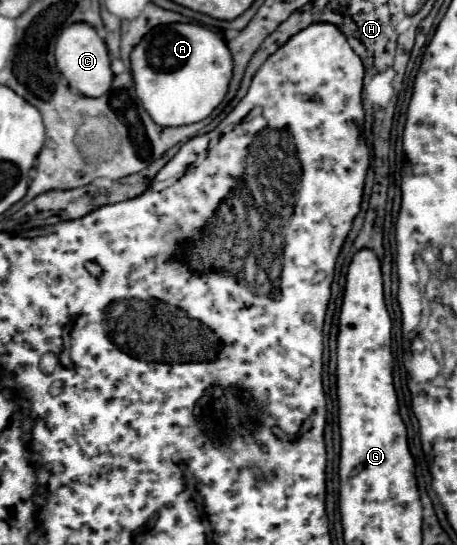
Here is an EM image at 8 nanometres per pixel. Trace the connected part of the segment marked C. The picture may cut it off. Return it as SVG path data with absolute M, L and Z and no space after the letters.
M85 22L67 26L57 38L55 58L57 58L57 68L65 76L69 86L79 90L81 94L97 98L97 96L103 96L111 88L113 72L111 72L111 64L109 64L109 50L93 26L89 26Z

